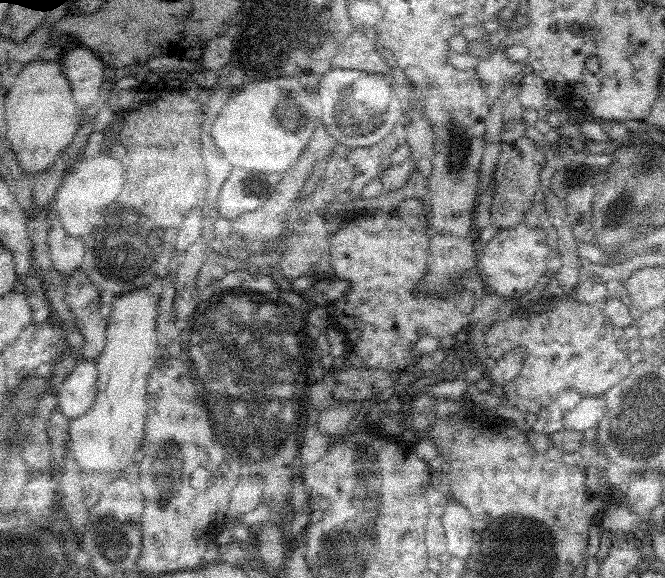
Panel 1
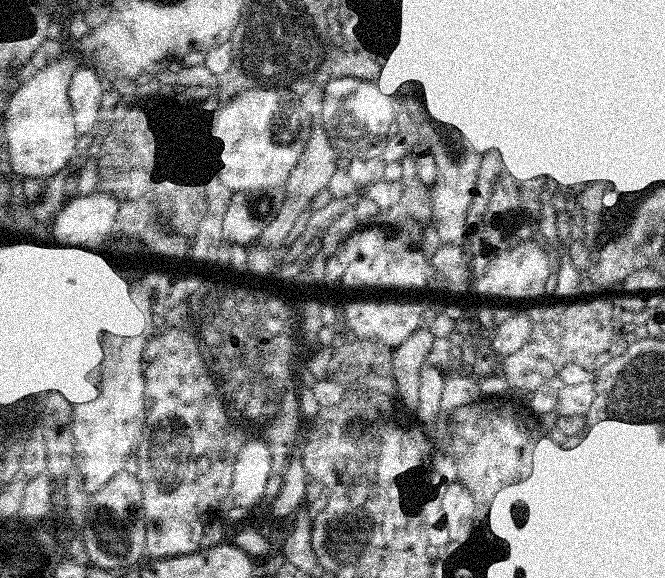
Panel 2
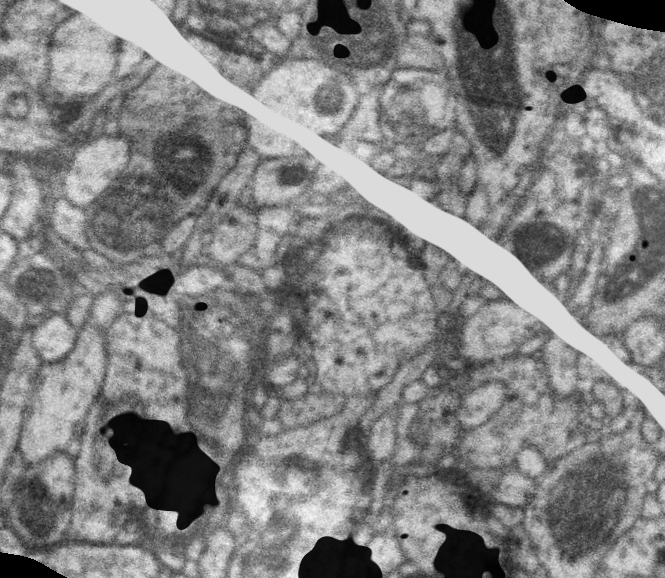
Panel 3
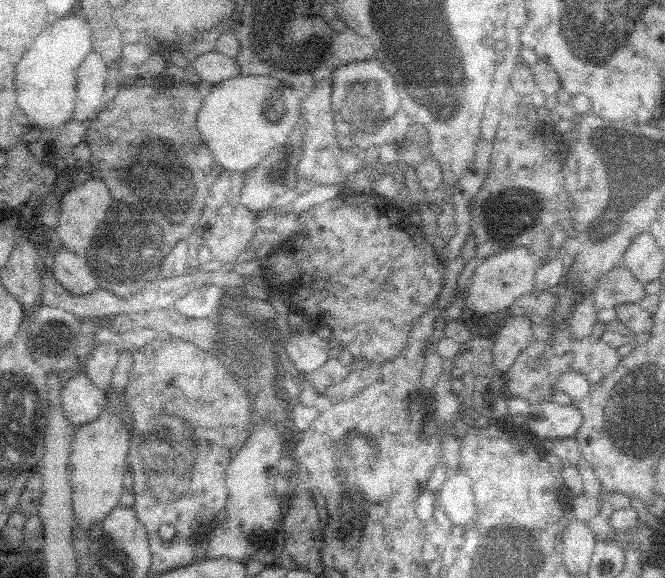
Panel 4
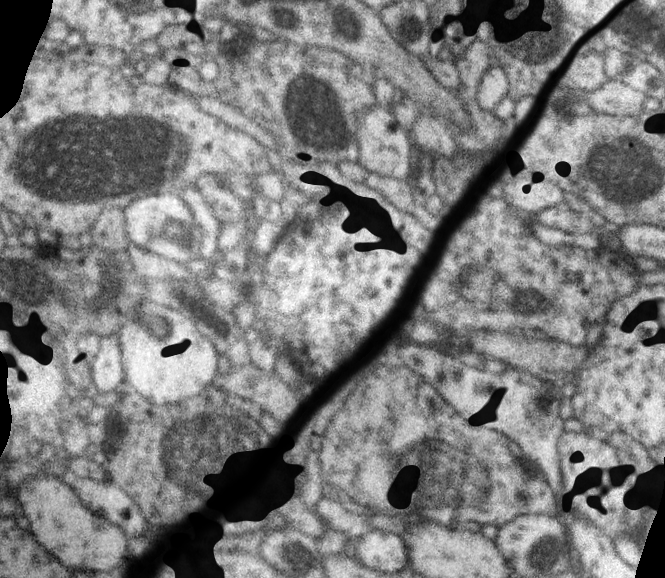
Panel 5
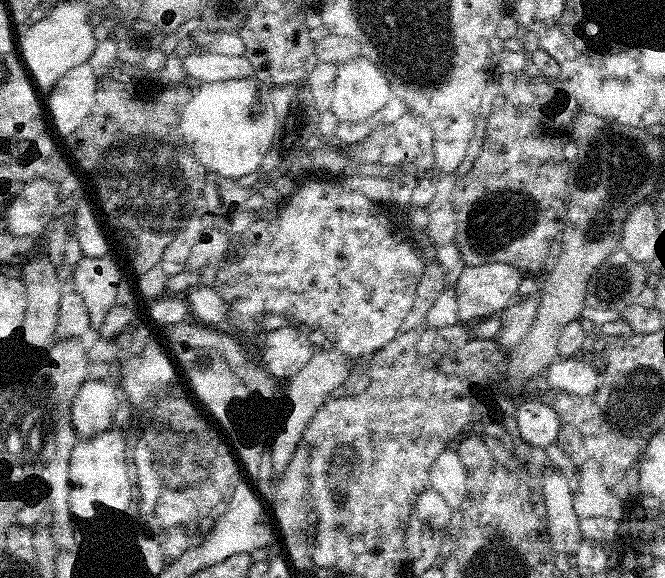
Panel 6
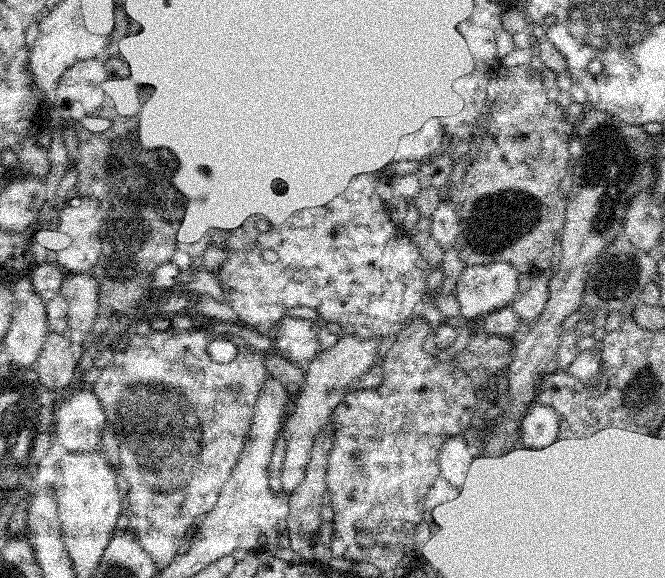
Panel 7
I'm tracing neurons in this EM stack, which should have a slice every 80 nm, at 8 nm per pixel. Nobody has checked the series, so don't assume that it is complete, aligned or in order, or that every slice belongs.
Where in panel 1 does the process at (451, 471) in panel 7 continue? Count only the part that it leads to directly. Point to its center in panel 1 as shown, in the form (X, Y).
(459, 530)

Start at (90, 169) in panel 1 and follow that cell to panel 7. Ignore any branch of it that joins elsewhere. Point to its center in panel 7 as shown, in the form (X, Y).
(78, 239)

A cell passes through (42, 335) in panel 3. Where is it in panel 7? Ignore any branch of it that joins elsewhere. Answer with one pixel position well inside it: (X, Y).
(80, 419)

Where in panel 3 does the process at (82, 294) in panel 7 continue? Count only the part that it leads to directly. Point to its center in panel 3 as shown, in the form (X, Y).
(69, 219)

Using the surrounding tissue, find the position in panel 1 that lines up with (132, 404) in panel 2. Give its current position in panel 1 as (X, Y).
(131, 421)

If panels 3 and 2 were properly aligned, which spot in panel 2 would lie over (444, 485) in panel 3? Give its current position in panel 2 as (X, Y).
(498, 413)

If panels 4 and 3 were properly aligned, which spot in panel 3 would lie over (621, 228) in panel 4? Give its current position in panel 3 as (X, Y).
(635, 292)

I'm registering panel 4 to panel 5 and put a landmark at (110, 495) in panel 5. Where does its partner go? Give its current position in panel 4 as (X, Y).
(96, 91)

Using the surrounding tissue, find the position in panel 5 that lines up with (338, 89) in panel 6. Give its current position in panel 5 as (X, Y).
(150, 243)

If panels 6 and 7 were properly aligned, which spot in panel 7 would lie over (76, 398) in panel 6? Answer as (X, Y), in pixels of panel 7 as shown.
(66, 403)

